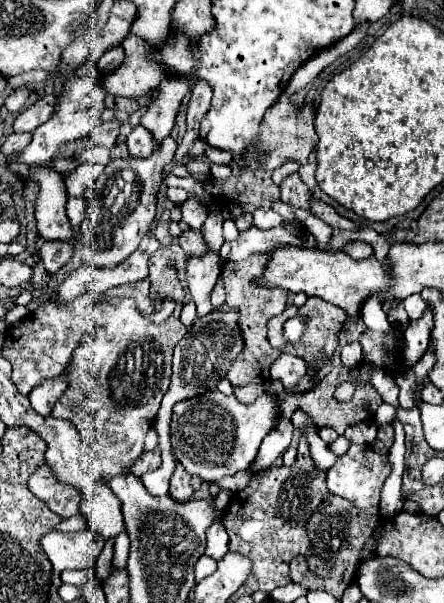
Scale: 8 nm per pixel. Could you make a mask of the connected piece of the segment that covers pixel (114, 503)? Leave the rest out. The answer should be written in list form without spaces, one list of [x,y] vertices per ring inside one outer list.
[[[101,485],[95,493],[85,493],[81,511],[87,515],[89,527],[105,539],[115,537],[125,529],[119,499],[115,499],[115,493],[107,485]]]

